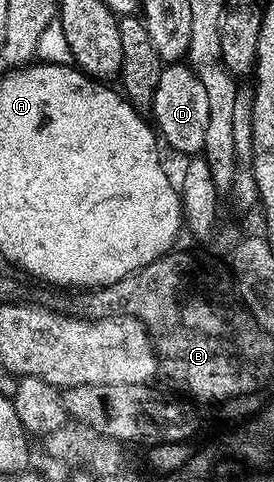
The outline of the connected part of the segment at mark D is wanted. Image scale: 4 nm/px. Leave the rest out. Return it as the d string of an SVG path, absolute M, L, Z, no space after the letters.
M169 65L162 70L159 85L153 94L151 114L157 118L155 127L160 138L164 142L166 139L179 154L185 155L184 157L197 157L202 154L210 105L202 82L199 81L199 77L193 75L188 66Z

